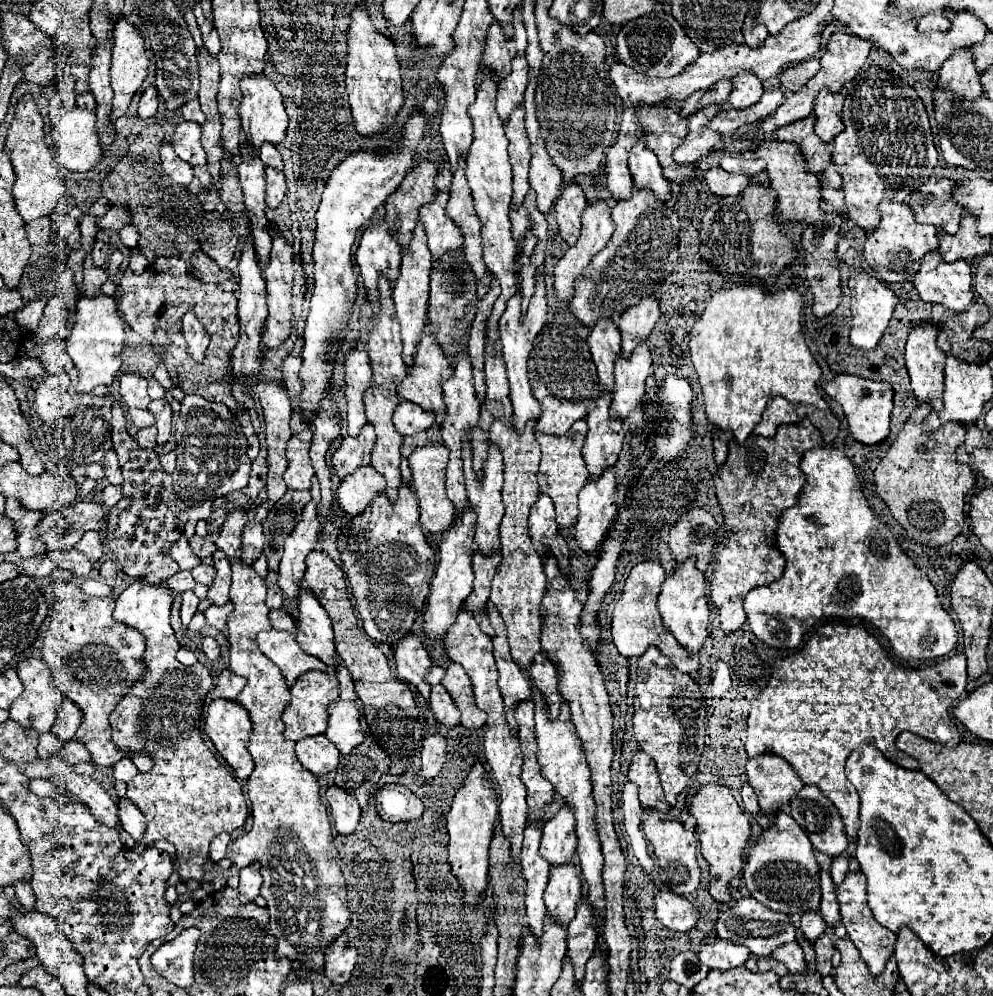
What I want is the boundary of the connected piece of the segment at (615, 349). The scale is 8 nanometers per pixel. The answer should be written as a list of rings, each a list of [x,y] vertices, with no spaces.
[[[598,320],[588,338],[588,348],[598,368],[600,386],[604,392],[614,390],[614,362],[620,354],[620,332],[612,320]]]

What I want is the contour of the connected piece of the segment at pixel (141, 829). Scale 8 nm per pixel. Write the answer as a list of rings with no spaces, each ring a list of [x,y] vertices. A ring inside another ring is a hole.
[[[120,800],[118,802],[118,816],[120,816],[120,824],[122,828],[136,840],[140,842],[144,832],[146,832],[146,818],[140,812],[138,806],[134,806],[130,800]]]

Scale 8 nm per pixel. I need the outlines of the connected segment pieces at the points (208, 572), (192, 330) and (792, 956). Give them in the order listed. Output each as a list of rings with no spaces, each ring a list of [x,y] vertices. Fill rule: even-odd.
[[[200,564],[200,566],[196,566],[196,568],[192,570],[192,576],[194,576],[196,582],[200,582],[200,584],[204,584],[204,586],[210,586],[212,580],[214,580],[214,576],[216,576],[216,570],[214,570],[212,566]]]
[[[188,312],[182,318],[182,332],[184,332],[184,338],[186,338],[188,354],[196,362],[202,362],[204,360],[204,352],[208,348],[208,334],[206,334],[204,326],[198,322],[198,318],[192,312]]]
[[[798,942],[780,946],[780,948],[772,954],[772,958],[774,958],[774,960],[782,960],[792,974],[798,974],[798,972],[804,972],[804,970],[806,970],[804,952],[802,952],[802,948],[800,948]]]

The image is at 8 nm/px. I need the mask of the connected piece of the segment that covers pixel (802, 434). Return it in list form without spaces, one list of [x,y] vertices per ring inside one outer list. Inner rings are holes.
[[[810,420],[780,426],[772,438],[750,434],[744,444],[728,444],[728,458],[714,476],[716,496],[724,514],[724,540],[722,546],[716,546],[710,580],[710,600],[718,610],[720,628],[726,634],[736,632],[746,622],[742,608],[746,594],[756,586],[778,580],[784,572],[786,560],[776,548],[778,516],[796,504],[804,486],[800,458],[804,450],[816,446],[824,446],[824,442]]]

